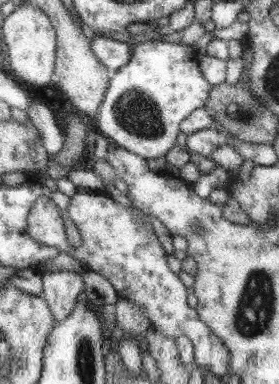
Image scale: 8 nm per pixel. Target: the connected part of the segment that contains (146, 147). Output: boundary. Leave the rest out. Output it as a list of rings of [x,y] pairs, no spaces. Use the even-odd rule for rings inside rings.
[[[149,40],[133,45],[128,63],[110,81],[101,103],[98,129],[113,146],[138,153],[139,156],[159,158],[173,150],[179,136],[179,124],[206,106],[213,86],[199,72],[197,54],[193,47],[163,40]]]

